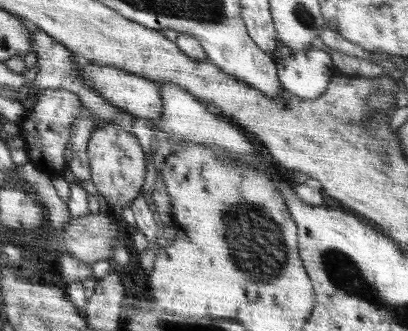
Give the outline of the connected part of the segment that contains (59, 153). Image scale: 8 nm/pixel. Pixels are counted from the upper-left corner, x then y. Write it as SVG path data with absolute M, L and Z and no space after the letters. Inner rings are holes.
M44 89L40 92L35 107L25 113L19 123L18 131L25 141L24 149L30 161L49 177L63 176L69 167L64 151L69 147L69 136L75 120L82 110L82 102L76 93L66 89Z

